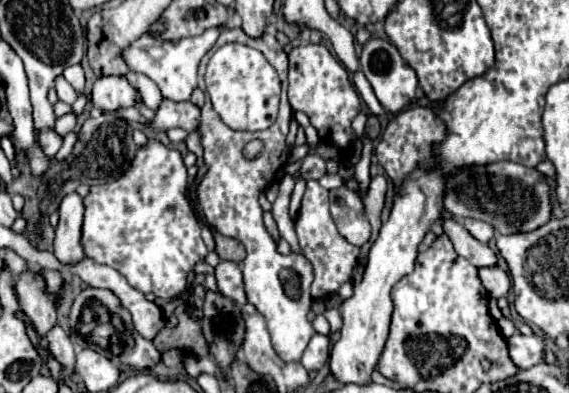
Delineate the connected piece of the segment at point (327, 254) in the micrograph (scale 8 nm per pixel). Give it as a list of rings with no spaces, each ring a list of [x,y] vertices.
[[[307,181],[307,189],[305,189],[305,195],[301,201],[301,209],[299,209],[299,217],[295,221],[295,231],[299,237],[301,251],[309,259],[309,263],[313,265],[315,279],[311,283],[311,295],[315,299],[323,299],[327,295],[337,293],[337,289],[351,279],[351,271],[357,265],[357,257],[359,257],[359,247],[347,243],[337,233],[337,227],[329,215],[327,195],[329,195],[329,191],[323,189],[317,181]]]

